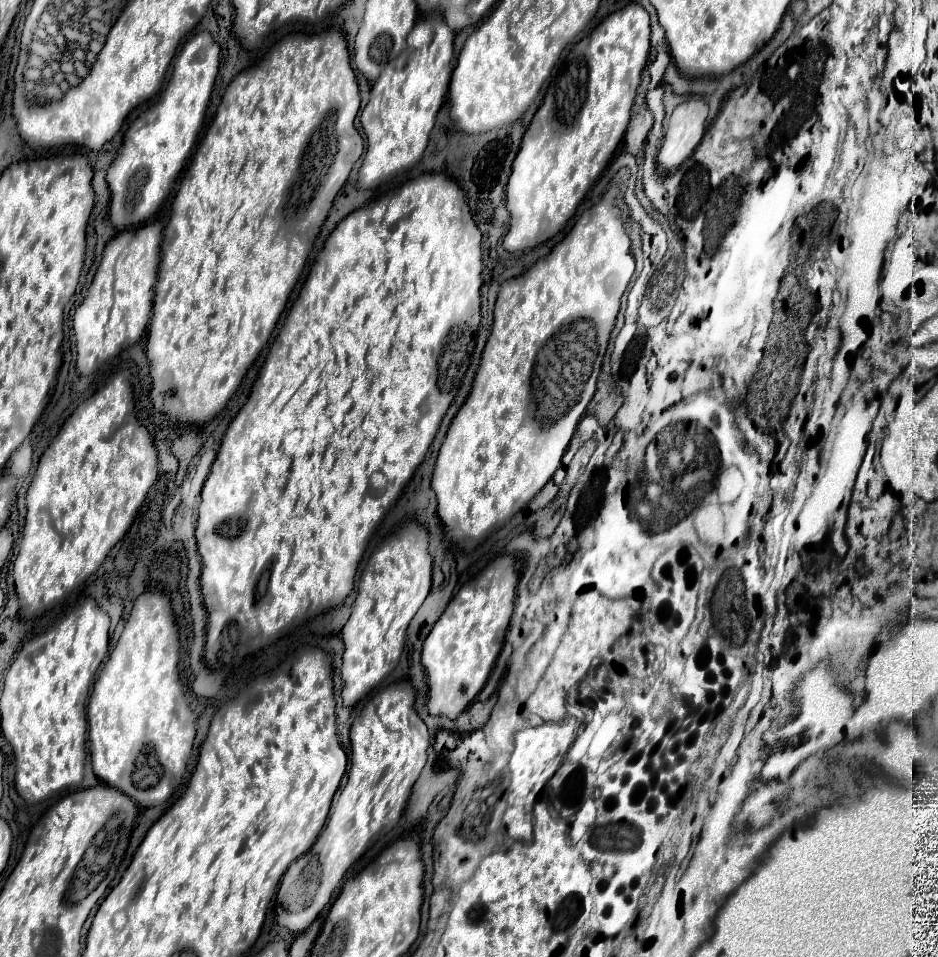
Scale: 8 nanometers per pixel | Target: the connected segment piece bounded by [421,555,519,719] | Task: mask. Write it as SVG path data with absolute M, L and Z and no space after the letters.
M503 555L489 563L473 581L465 583L449 601L445 613L433 625L423 645L421 663L427 673L427 711L457 719L481 693L495 659L503 647L503 637L513 613L517 573L513 557Z

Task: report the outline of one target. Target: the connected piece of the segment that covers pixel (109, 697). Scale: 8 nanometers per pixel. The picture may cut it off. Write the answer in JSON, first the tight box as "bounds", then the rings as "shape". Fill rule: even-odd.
{"bounds":[87,591,195,807],"shape":[[[149,591],[137,597],[133,611],[125,623],[125,629],[119,637],[117,647],[111,651],[107,665],[103,667],[99,679],[93,685],[93,693],[87,707],[87,719],[89,719],[89,751],[91,751],[91,765],[95,775],[105,781],[107,785],[113,785],[115,789],[121,789],[125,795],[133,797],[133,801],[141,807],[157,807],[165,803],[173,791],[183,783],[183,775],[187,771],[187,763],[193,755],[193,739],[195,739],[195,715],[185,701],[183,687],[179,683],[179,629],[175,625],[175,617],[171,611],[171,601],[161,591]],[[143,747],[155,747],[159,763],[163,765],[163,781],[153,787],[151,791],[139,791],[133,785],[133,769],[135,759],[141,753]]]}

